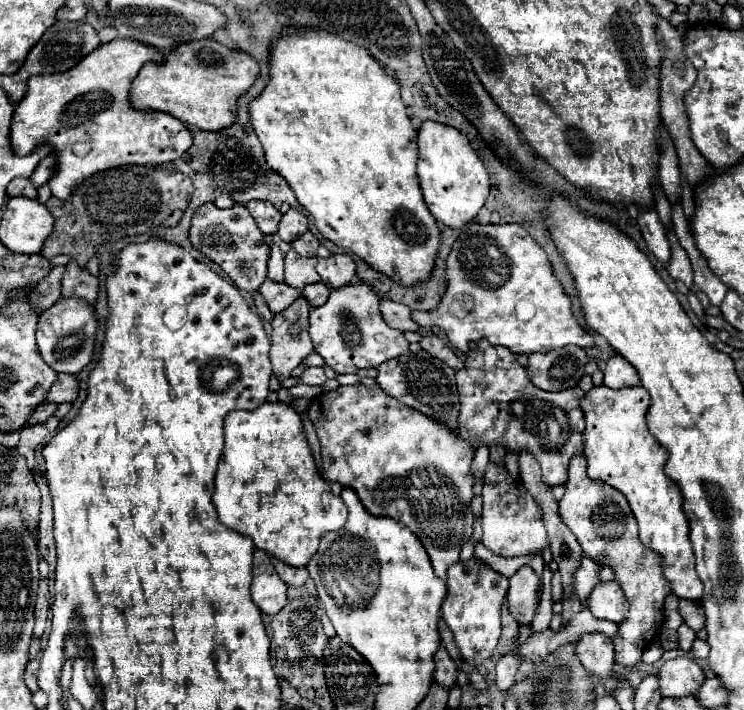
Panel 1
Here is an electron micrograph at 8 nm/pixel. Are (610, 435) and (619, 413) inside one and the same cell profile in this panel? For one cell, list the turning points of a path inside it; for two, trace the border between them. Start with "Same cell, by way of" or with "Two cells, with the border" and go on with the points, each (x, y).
Same cell, by way of (606, 422)

